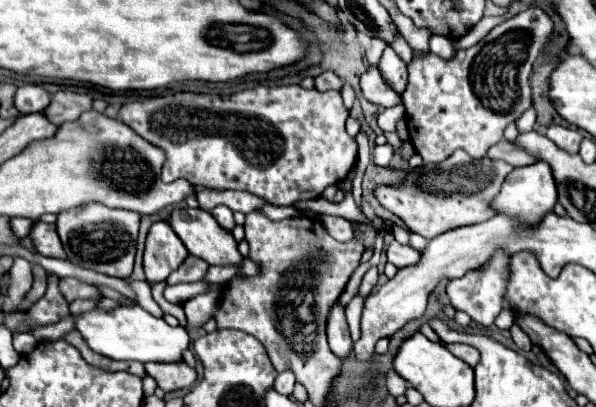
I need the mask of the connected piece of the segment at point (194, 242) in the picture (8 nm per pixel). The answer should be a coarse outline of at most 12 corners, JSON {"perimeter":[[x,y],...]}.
{"perimeter":[[174,210],[168,222],[210,266],[240,266],[232,232],[210,212]]}

